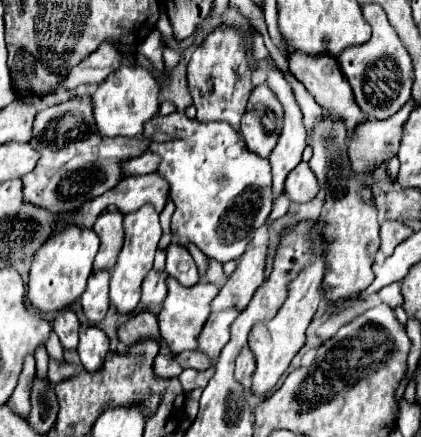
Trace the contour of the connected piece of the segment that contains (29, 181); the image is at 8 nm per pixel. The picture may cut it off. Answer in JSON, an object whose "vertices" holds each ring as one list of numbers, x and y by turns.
{"vertices":[[88,94,74,96,38,112,32,134,34,136,28,144,40,152,40,160,30,174,22,176,24,196,26,200,32,200,32,204,44,204,44,208,52,208,52,212,76,210,84,200,114,188,122,178,120,160,142,154,148,144,146,140,140,144,138,138,128,140,98,136,92,116,92,100]]}

